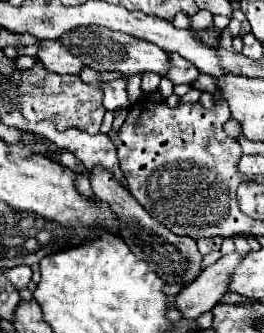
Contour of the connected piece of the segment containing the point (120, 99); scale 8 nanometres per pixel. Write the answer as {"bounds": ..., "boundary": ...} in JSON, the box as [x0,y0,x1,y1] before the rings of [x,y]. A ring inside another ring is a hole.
{"bounds":[101,78,129,110],"boundary":[[[117,78],[117,80],[101,84],[101,88],[103,88],[103,106],[107,110],[117,110],[117,108],[127,108],[129,106],[125,84],[127,84],[127,78]]]}

